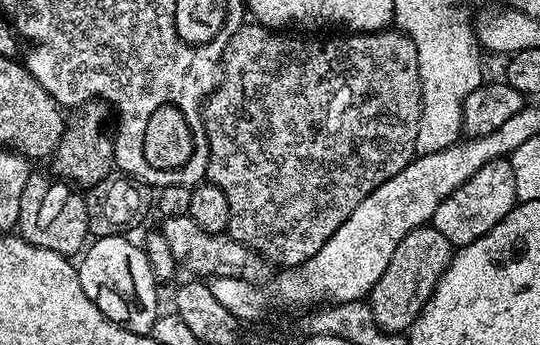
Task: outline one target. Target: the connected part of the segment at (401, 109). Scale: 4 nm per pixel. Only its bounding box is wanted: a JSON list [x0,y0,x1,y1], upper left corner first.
[204,21,422,268]

